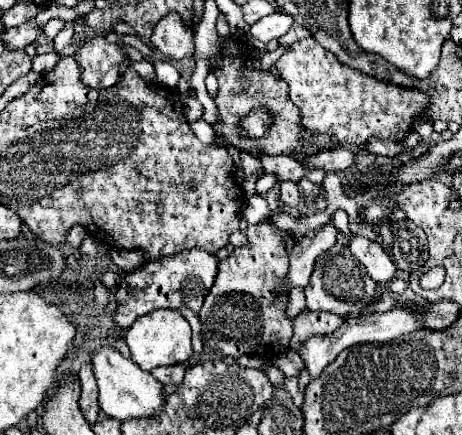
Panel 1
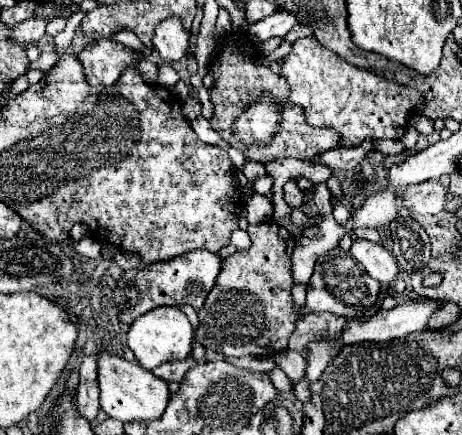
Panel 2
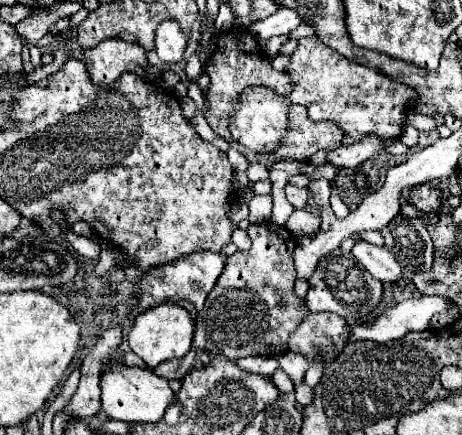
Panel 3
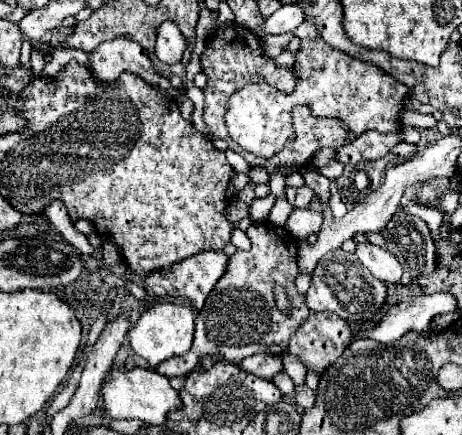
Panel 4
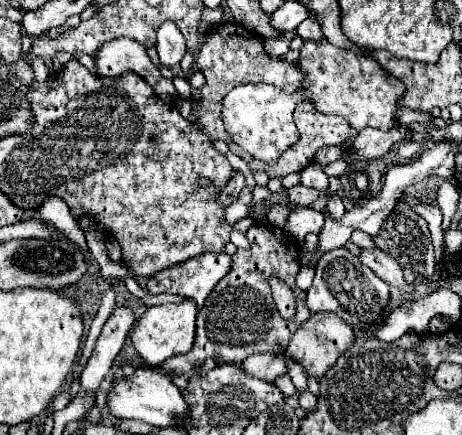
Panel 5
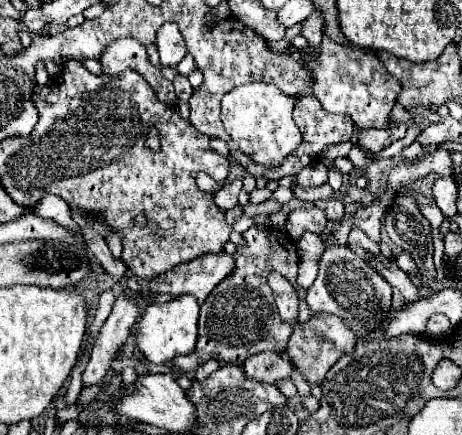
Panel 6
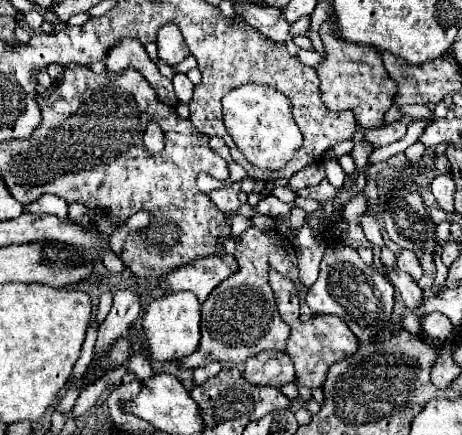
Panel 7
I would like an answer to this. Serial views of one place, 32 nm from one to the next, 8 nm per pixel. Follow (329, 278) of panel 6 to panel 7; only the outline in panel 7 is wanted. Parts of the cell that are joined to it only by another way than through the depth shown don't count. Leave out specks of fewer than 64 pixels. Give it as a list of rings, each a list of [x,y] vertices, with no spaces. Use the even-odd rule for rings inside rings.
[[[328,246],[320,264],[320,276],[306,294],[312,314],[334,314],[346,322],[360,342],[374,340],[390,322],[394,312],[394,286],[376,268],[366,266],[350,246]]]

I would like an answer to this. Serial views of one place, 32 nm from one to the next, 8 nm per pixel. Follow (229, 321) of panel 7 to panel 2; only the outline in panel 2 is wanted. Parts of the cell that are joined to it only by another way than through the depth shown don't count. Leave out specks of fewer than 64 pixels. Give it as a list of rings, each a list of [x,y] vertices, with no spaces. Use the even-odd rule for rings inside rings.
[[[264,222],[248,226],[248,236],[252,240],[250,250],[238,250],[224,260],[222,272],[216,278],[204,308],[198,312],[200,324],[194,334],[198,344],[212,346],[214,352],[224,350],[224,356],[228,358],[276,356],[288,350],[288,338],[294,332],[296,322],[304,316],[302,308],[294,306],[290,292],[294,286],[290,260],[294,248],[292,234],[276,222]],[[188,356],[188,360],[176,360],[176,362],[168,362],[168,364],[160,364],[158,368],[154,368],[152,372],[166,380],[166,382],[182,382],[184,374],[188,372],[188,368],[192,366],[192,356]]]

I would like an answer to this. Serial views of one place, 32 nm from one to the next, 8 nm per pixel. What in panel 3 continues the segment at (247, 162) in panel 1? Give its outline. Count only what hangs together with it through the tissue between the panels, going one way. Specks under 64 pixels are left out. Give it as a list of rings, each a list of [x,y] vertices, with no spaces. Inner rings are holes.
[[[250,164],[248,170],[246,170],[246,174],[248,174],[250,182],[260,182],[260,180],[268,178],[268,170],[262,164]]]

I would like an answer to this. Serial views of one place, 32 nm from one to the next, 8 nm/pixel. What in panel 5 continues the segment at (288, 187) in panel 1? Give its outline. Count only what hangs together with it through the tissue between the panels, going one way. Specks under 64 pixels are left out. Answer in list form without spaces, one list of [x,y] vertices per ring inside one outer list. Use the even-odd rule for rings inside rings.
[[[294,186],[288,192],[290,192],[290,200],[298,206],[310,206],[316,198],[330,198],[332,196],[330,188],[316,190],[316,188],[306,188],[306,186]]]

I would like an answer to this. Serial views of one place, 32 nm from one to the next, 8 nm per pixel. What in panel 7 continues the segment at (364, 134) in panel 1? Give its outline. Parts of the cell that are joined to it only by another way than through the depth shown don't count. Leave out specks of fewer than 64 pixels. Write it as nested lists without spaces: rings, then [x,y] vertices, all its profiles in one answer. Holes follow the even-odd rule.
[[[330,20],[320,26],[320,38],[326,46],[328,56],[322,62],[322,66],[316,66],[316,72],[320,76],[320,90],[324,94],[322,100],[326,108],[334,112],[352,110],[360,126],[380,128],[384,112],[394,102],[396,84],[388,78],[388,72],[384,70],[378,48],[364,46],[364,44],[352,44],[350,40],[338,38],[334,34],[334,24]]]

